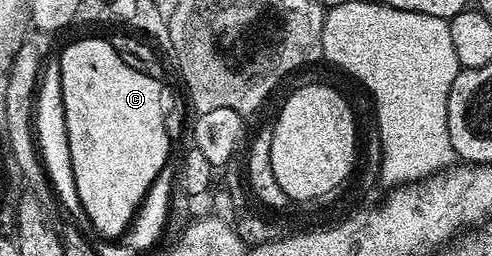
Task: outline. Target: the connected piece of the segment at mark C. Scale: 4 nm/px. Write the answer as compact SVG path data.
M110 39L75 40L57 56L61 66L63 109L67 123L67 141L77 182L77 194L92 229L103 236L122 237L131 226L131 219L145 198L159 171L169 163L171 140L167 137L167 120L163 117L163 84L133 70L117 54Z

